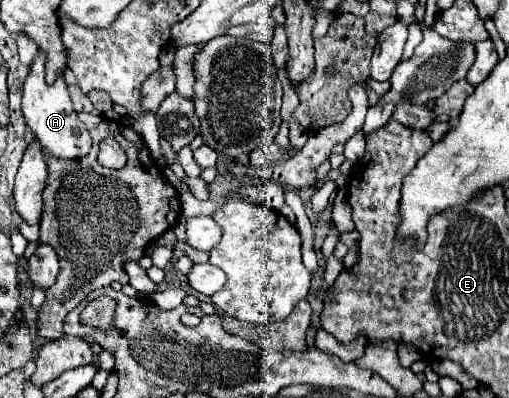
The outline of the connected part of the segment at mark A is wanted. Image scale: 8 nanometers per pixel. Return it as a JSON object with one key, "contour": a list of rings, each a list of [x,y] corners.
{"contour":[[[38,53],[34,65],[30,67],[28,79],[24,83],[24,95],[22,95],[22,113],[26,119],[28,129],[34,133],[36,141],[40,143],[42,151],[46,155],[52,155],[56,159],[80,159],[84,157],[90,147],[92,147],[92,139],[90,133],[86,131],[84,123],[78,119],[66,83],[62,77],[58,77],[58,81],[54,85],[48,85],[44,79],[44,55]]]}

